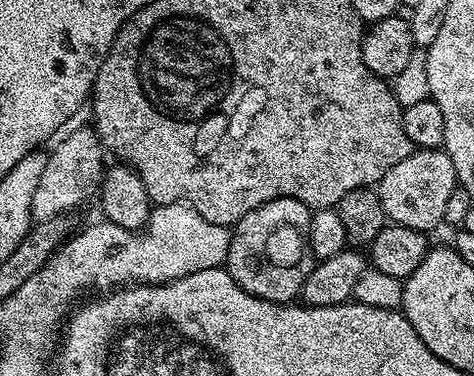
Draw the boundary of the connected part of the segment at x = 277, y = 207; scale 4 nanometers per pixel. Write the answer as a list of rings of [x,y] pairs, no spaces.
[[[278,198],[253,208],[232,229],[224,262],[231,279],[254,298],[291,304],[302,295],[313,265],[307,233],[313,211],[296,198]]]

